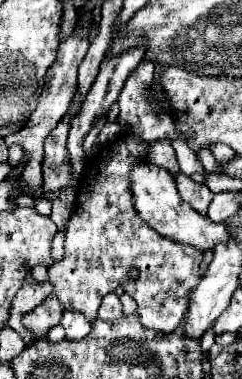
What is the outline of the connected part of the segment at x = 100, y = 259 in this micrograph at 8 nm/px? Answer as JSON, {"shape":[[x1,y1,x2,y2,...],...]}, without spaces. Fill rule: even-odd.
{"shape":[[134,134,122,135,122,138,119,137,109,145,100,147,98,153,92,155,80,177,76,209,66,225,68,229,66,229,64,259,48,267,46,283,52,283,52,295,64,305,66,311,80,311,90,323,96,321,98,317,98,307,102,303,102,297,106,293,116,291,118,283,122,283,124,291,130,297,134,297,138,303,138,315,142,317,142,325,154,331,170,333,178,327,178,323,184,319,190,307,190,291,202,279,200,265,204,261,204,255,190,245,182,245,158,235,158,231,154,231,146,221,138,219,130,203,128,173,130,167,134,167,134,163,144,159,146,159,146,143,140,137,134,137],[132,271,140,273,140,281,130,281]]}

